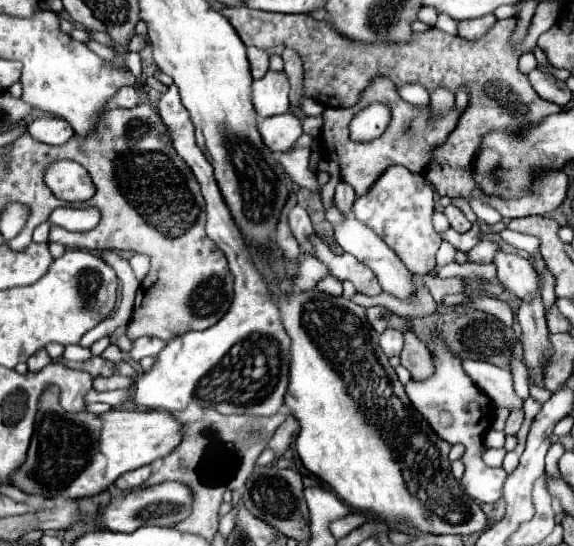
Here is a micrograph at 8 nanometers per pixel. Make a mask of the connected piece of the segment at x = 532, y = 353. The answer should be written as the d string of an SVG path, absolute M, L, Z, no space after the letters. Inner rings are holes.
M541 253L533 255L533 269L539 277L539 289L535 293L535 297L531 301L521 301L519 311L517 311L517 321L521 325L521 343L516 343L513 348L513 356L521 359L521 363L529 363L529 367L533 369L533 379L529 377L529 385L541 385L539 377L539 353L547 353L547 325L543 321L545 317L545 309L543 309L543 299L541 299L541 291L543 291L543 281L541 281L541 273L545 271L545 261L541 257ZM523 349L525 349L525 357L523 357Z

